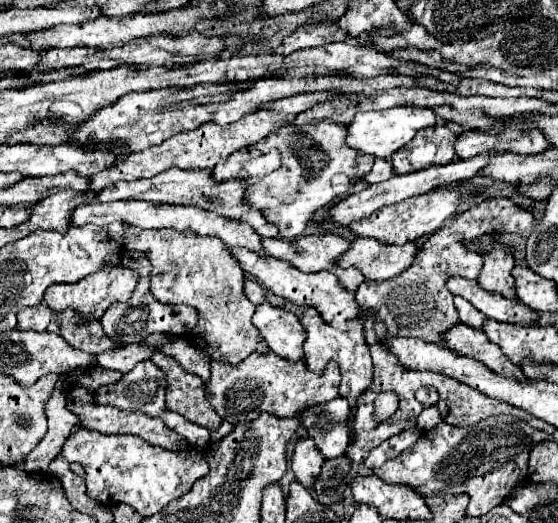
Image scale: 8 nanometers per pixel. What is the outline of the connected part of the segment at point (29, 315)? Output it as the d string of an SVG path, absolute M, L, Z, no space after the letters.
M46 303L38 307L22 307L18 311L18 325L20 331L46 331L52 321L52 309Z

